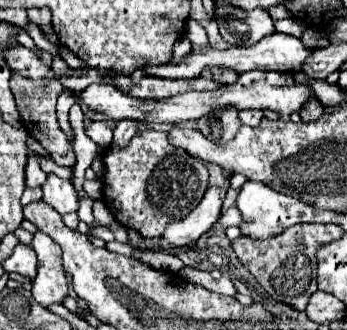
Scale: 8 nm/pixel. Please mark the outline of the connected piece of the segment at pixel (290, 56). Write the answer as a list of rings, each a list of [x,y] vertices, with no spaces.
[[[274,32],[268,38],[262,38],[254,46],[230,46],[228,50],[214,50],[214,48],[202,48],[192,50],[180,64],[158,64],[158,66],[146,66],[144,74],[148,76],[160,76],[160,78],[198,78],[202,68],[206,66],[224,66],[234,72],[248,72],[248,70],[278,70],[278,72],[300,72],[300,66],[304,66],[304,58],[312,54],[312,48],[306,48],[304,42],[290,34]]]

